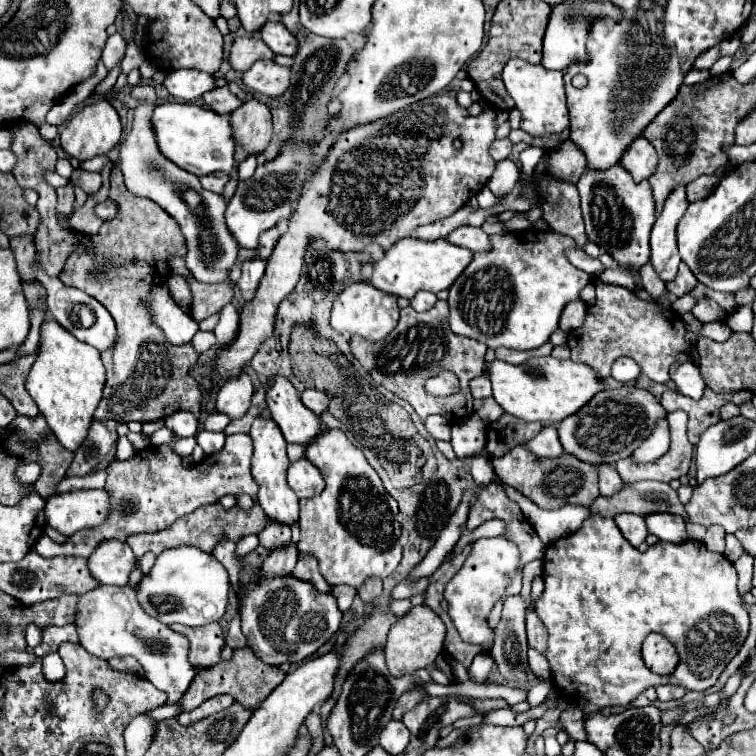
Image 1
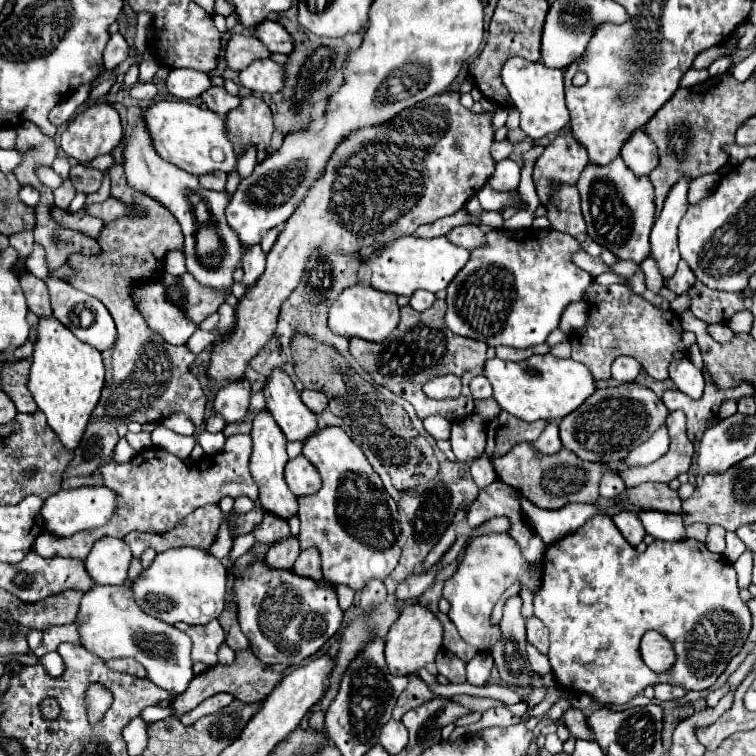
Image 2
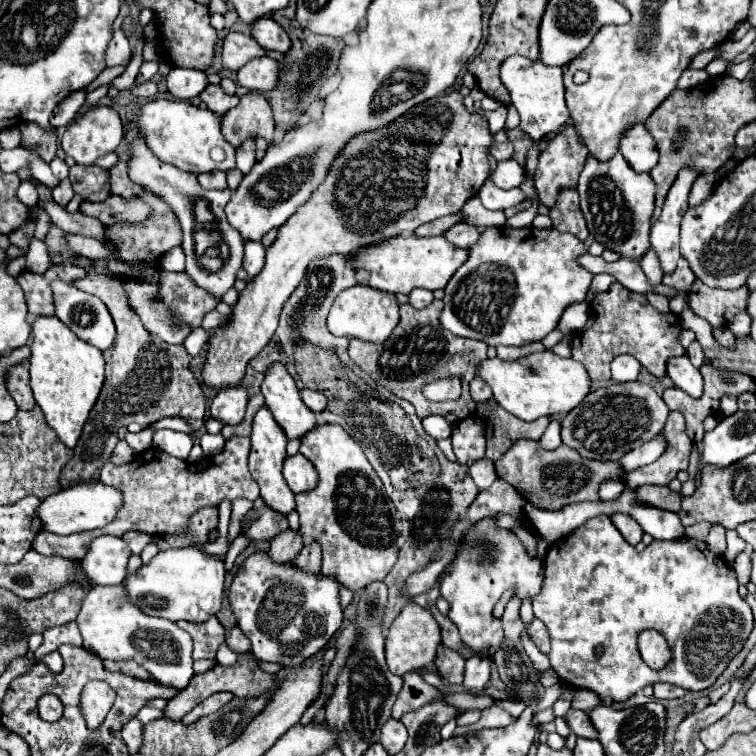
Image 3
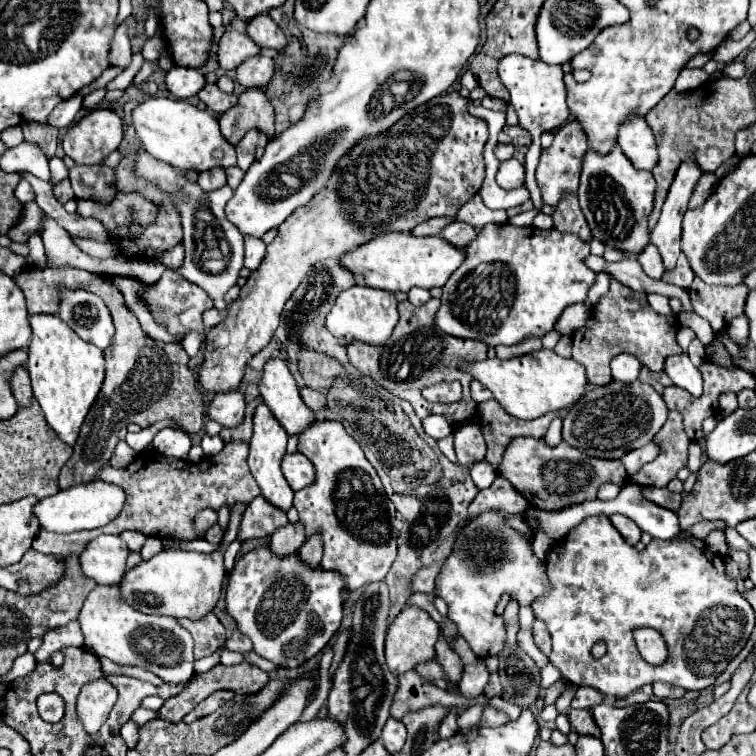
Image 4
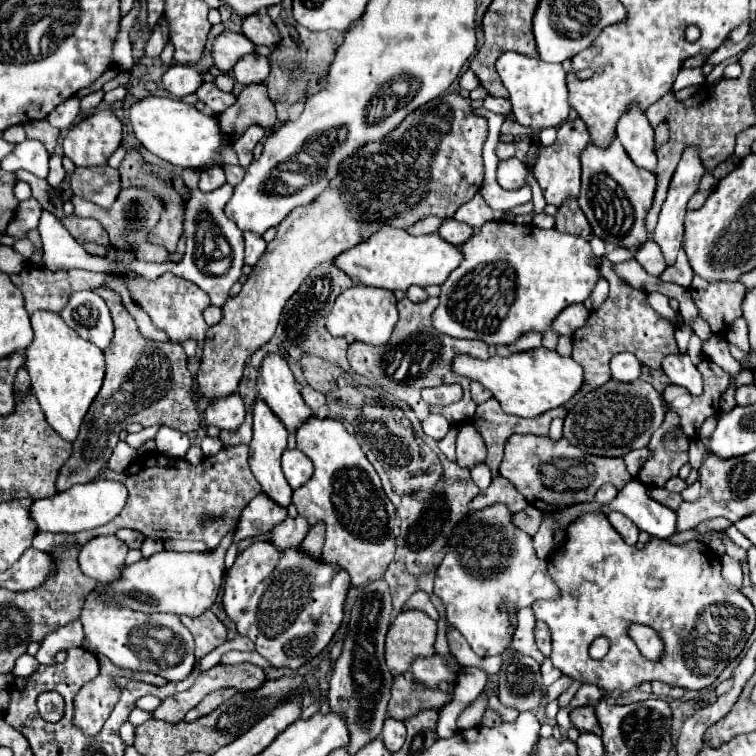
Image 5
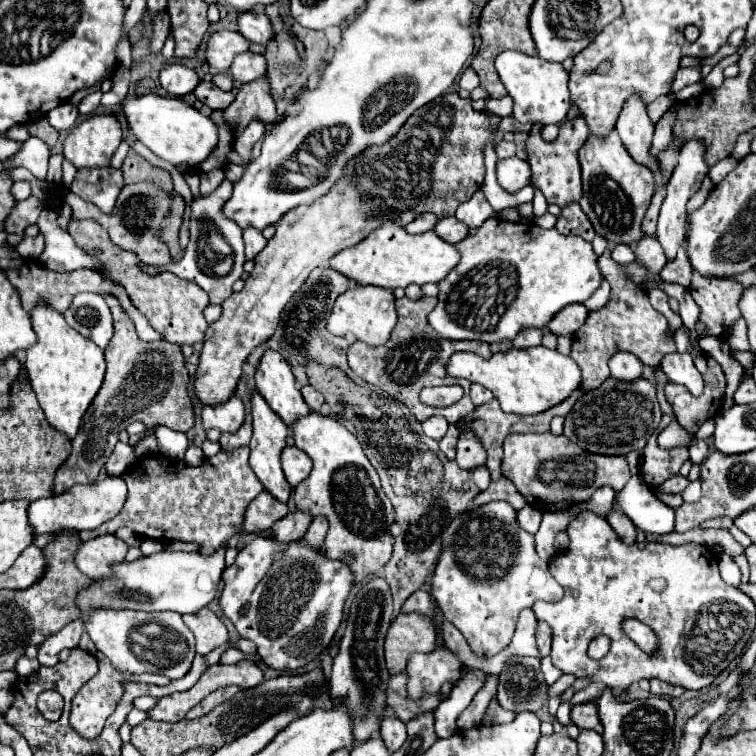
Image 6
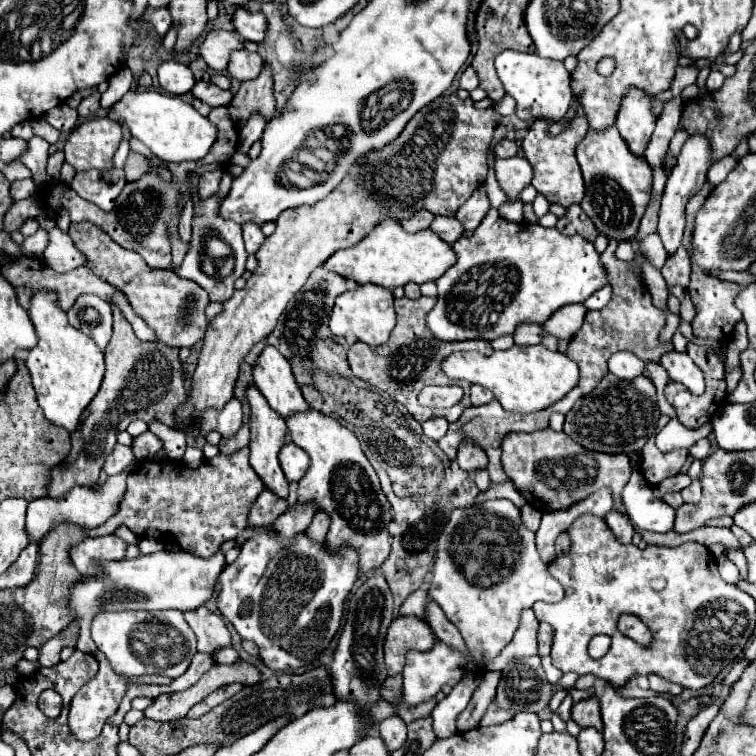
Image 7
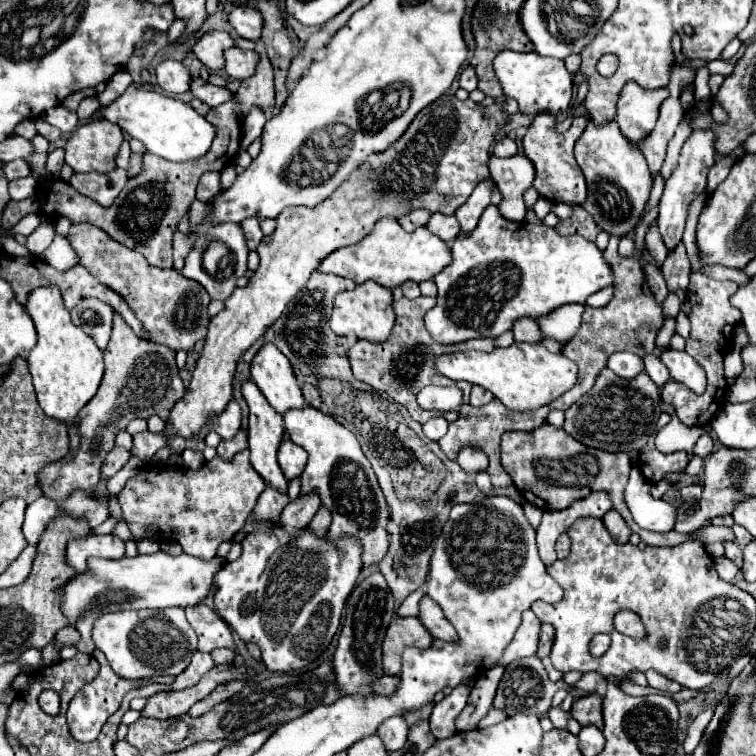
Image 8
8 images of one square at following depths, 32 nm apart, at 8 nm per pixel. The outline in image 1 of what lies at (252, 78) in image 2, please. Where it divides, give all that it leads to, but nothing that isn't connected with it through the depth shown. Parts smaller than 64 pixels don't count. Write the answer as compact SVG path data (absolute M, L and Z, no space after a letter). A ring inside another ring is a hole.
M258 60L242 74L242 84L248 90L266 96L282 94L288 88L288 80L290 80L290 70L278 66L274 60Z

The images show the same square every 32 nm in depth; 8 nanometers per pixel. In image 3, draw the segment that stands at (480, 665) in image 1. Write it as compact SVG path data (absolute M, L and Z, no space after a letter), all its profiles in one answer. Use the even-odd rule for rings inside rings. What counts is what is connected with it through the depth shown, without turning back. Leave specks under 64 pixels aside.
M474 656L472 660L466 662L466 672L464 672L464 682L468 692L478 694L482 688L486 688L490 678L490 658L484 656Z

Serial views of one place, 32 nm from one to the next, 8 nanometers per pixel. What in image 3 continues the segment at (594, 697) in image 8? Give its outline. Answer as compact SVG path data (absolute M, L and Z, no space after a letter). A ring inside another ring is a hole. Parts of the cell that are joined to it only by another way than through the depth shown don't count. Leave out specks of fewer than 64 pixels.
M570 710L566 714L566 722L576 736L582 736L582 738L596 738L598 736L598 730L594 728L590 716L584 710Z

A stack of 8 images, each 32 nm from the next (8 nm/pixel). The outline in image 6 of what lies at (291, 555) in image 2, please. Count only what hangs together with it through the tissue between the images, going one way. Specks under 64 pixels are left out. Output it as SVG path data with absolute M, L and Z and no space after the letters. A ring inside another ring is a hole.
M296 510L296 512L290 512L284 518L280 518L272 526L272 532L276 534L276 540L280 540L280 542L292 542L292 540L302 538L306 534L310 522L312 522L310 512Z

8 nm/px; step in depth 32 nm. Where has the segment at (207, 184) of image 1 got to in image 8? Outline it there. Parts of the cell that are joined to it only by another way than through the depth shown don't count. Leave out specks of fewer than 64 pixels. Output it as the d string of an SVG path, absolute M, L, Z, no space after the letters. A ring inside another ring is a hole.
M204 172L200 176L198 182L198 190L196 190L196 198L200 200L210 200L212 196L216 196L216 192L220 192L220 172Z

